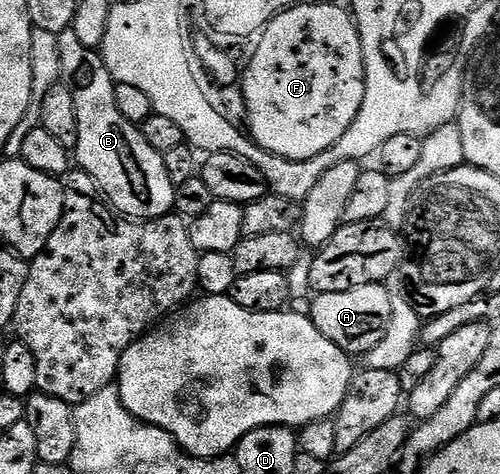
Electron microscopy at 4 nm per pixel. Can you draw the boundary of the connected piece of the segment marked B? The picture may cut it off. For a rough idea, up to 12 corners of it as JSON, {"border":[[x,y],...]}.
{"border":[[71,28],[58,37],[78,162],[108,205],[165,217],[164,157],[119,112],[117,83]]}

